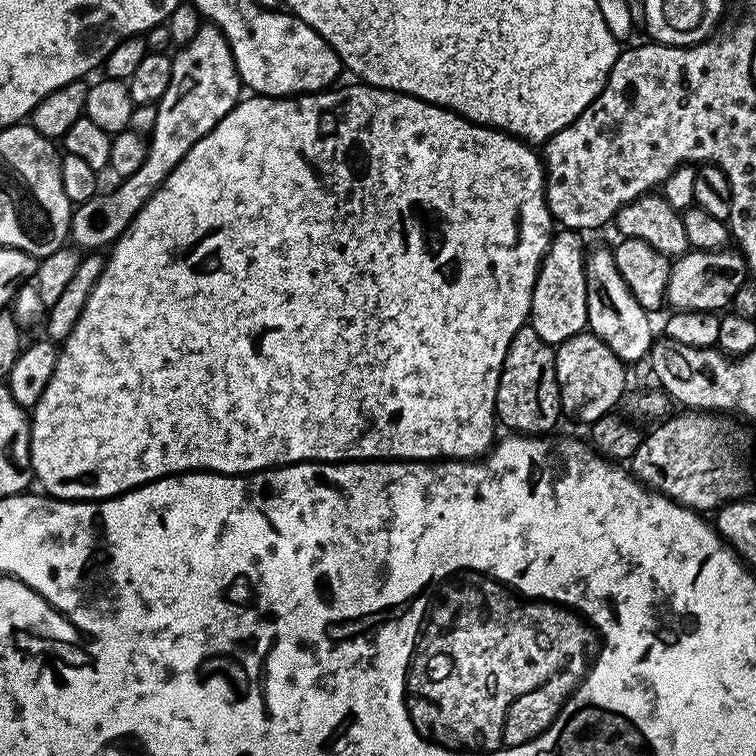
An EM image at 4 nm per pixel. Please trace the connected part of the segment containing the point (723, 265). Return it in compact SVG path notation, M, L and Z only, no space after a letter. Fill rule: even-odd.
M731 247L719 248L716 252L689 250L683 256L675 257L668 283L667 307L677 312L702 310L703 312L719 313L731 305L734 294L738 294L738 290L746 283L749 276L748 264L739 251L733 250Z

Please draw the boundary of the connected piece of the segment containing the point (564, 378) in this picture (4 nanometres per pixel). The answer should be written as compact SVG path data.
M582 331L574 334L573 337L566 338L561 344L555 345L556 349L556 373L558 374L558 390L560 391L560 407L563 415L568 416L572 420L577 420L580 424L591 426L597 420L609 415L613 411L612 408L621 403L625 399L626 393L629 391L628 372L625 361L618 358L618 354L614 354L614 350L610 350L610 346L606 346L606 342L602 342L602 338L598 338L593 332Z

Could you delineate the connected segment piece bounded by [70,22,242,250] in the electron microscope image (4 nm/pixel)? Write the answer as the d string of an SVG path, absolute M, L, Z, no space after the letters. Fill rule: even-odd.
M201 23L198 34L194 34L194 38L183 44L177 52L180 53L172 56L170 86L166 86L166 94L162 94L160 103L154 108L156 121L152 124L152 140L150 136L147 141L148 153L142 166L138 166L138 170L134 170L134 174L123 177L117 188L112 188L109 192L97 191L94 198L75 205L72 213L70 240L77 249L104 247L107 249L115 244L116 239L130 226L130 222L136 217L138 210L142 210L142 206L146 206L146 202L154 194L154 190L158 190L158 186L162 186L162 182L166 182L170 170L174 170L174 166L178 166L178 162L182 162L182 158L186 158L186 154L192 149L194 142L198 142L203 136L210 134L210 130L214 130L214 126L218 126L218 122L222 122L225 114L235 104L240 103L242 99L240 75L236 69L228 39L215 24Z

